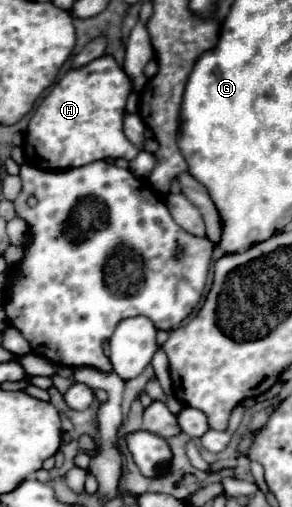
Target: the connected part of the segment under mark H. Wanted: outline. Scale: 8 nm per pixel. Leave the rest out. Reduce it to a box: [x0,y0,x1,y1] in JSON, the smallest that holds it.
[23,56,139,170]

